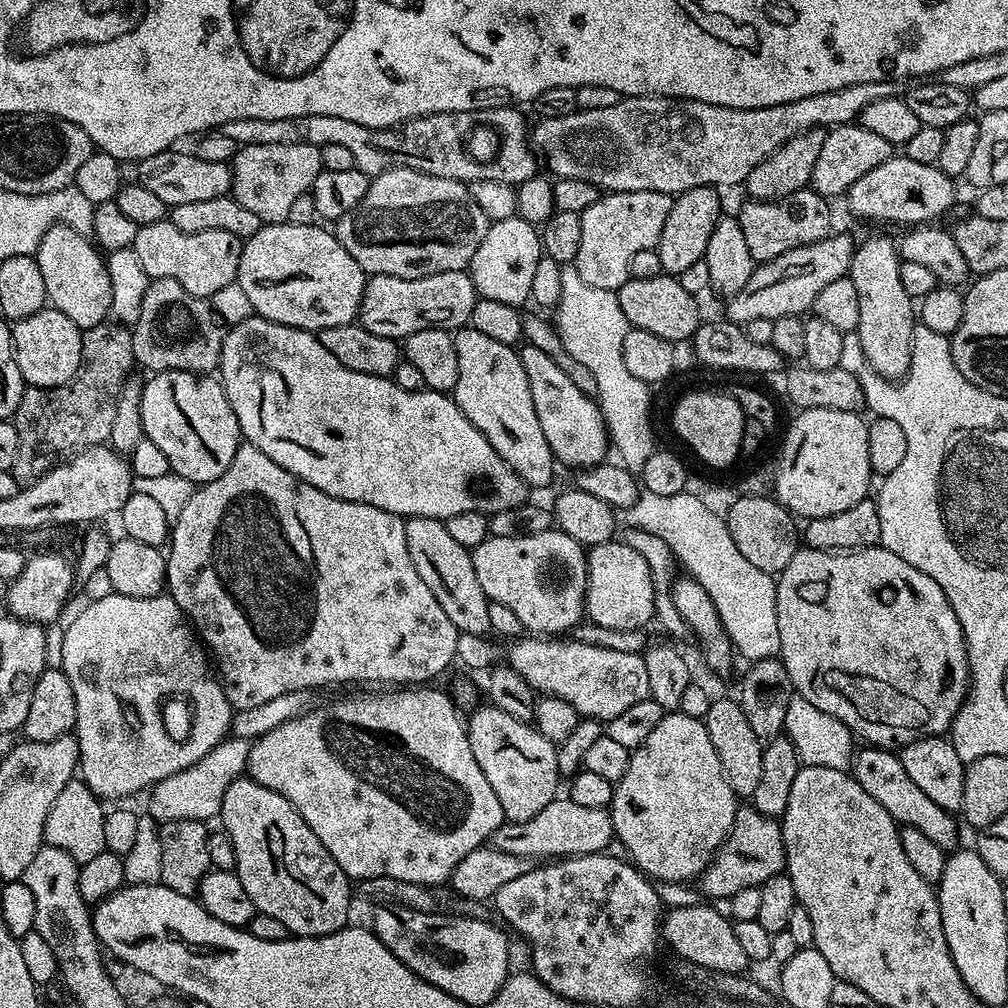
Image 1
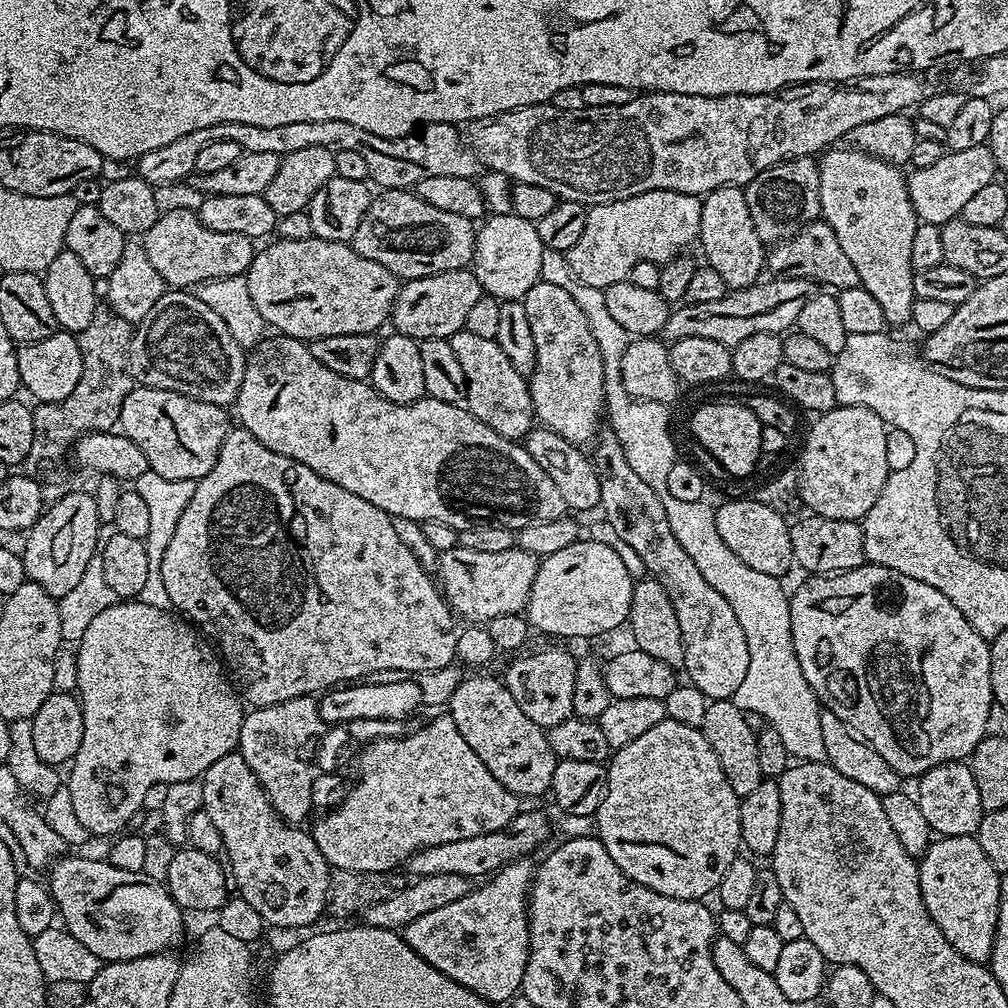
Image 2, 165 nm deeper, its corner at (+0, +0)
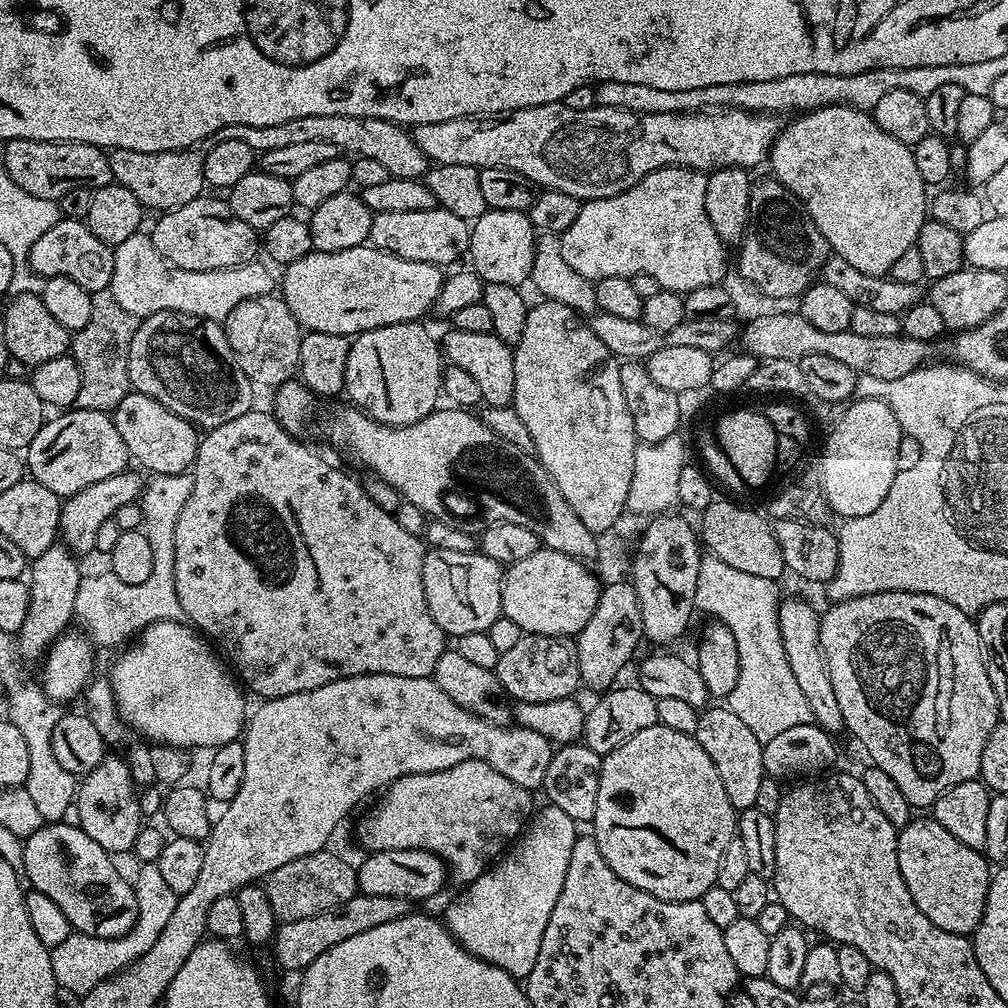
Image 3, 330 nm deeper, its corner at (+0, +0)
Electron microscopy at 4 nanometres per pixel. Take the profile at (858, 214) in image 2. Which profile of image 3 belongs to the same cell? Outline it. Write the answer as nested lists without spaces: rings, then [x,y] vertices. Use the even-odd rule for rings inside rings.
[[[845,104],[814,108],[795,118],[772,143],[771,175],[804,203],[835,255],[866,274],[887,277],[898,257],[915,245],[930,208],[911,147],[890,138],[869,113]]]

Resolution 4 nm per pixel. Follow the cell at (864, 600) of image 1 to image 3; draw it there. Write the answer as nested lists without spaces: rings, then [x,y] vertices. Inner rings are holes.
[[[879,592],[855,596],[849,600],[837,600],[832,608],[823,609],[820,617],[820,645],[826,658],[826,666],[830,670],[830,682],[834,682],[834,694],[838,697],[838,707],[842,709],[845,729],[856,735],[856,740],[868,751],[868,756],[875,767],[886,770],[890,778],[894,778],[898,790],[906,794],[906,802],[913,809],[927,809],[935,804],[936,799],[950,786],[958,786],[958,782],[966,782],[979,777],[982,766],[982,749],[986,747],[986,738],[990,738],[990,730],[1001,723],[998,698],[994,694],[994,686],[988,677],[988,665],[984,663],[984,653],[980,647],[980,636],[976,632],[973,617],[967,612],[958,610],[950,602],[937,596],[921,592]]]

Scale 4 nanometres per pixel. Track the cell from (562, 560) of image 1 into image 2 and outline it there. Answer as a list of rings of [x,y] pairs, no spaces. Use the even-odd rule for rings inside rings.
[[[458,546],[439,553],[438,584],[448,601],[448,607],[457,617],[465,616],[468,622],[487,622],[490,618],[498,618],[498,614],[523,613],[527,609],[537,567],[538,557],[521,548],[502,550],[498,554],[481,554],[479,550],[466,550]]]

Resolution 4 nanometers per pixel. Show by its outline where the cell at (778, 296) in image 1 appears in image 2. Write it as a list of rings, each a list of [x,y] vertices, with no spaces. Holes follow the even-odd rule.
[[[800,276],[766,280],[754,283],[749,288],[729,290],[722,298],[718,298],[718,302],[681,303],[673,307],[666,318],[663,339],[671,342],[682,338],[714,338],[714,342],[731,346],[742,342],[742,338],[750,338],[750,334],[787,333],[795,325],[802,306],[812,295],[813,281]]]

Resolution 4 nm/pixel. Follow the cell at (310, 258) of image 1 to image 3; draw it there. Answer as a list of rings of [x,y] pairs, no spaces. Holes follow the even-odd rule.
[[[360,244],[357,248],[350,250],[338,250],[337,252],[317,252],[315,250],[306,253],[302,258],[298,258],[296,262],[290,262],[283,269],[284,277],[279,277],[278,292],[283,297],[286,306],[290,308],[291,314],[297,320],[301,329],[309,332],[321,332],[322,334],[338,334],[339,336],[347,336],[355,338],[362,332],[369,332],[375,328],[382,326],[390,326],[391,324],[410,324],[413,322],[423,321],[424,315],[433,309],[436,298],[442,286],[444,285],[445,273],[442,271],[441,265],[431,264],[430,262],[410,262],[410,258],[398,258],[389,252],[383,252],[381,248],[374,248],[368,244]]]

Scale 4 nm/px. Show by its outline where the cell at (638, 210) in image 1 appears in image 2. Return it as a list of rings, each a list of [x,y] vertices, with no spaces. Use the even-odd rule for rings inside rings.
[[[650,190],[634,198],[622,198],[588,208],[586,226],[566,255],[570,270],[586,286],[605,288],[628,279],[638,262],[667,264],[697,243],[702,222],[701,197],[674,190]]]

